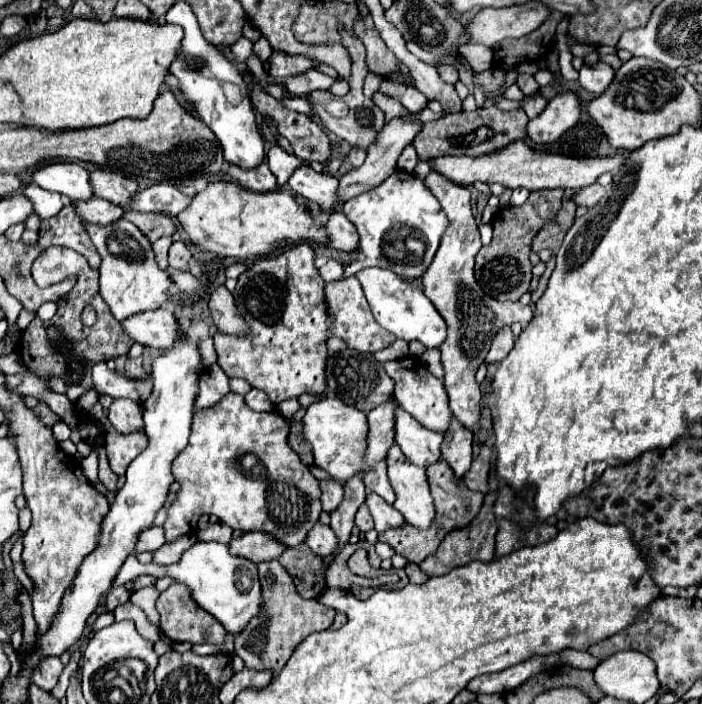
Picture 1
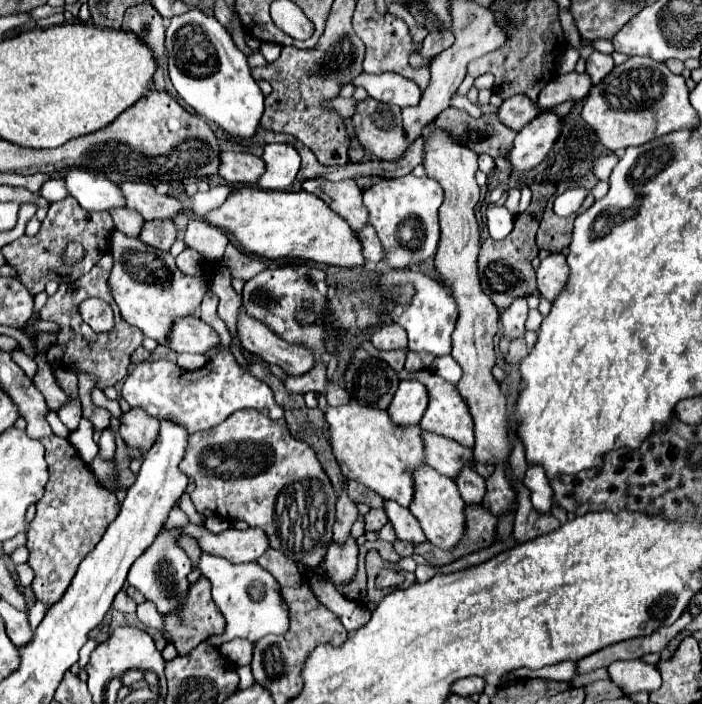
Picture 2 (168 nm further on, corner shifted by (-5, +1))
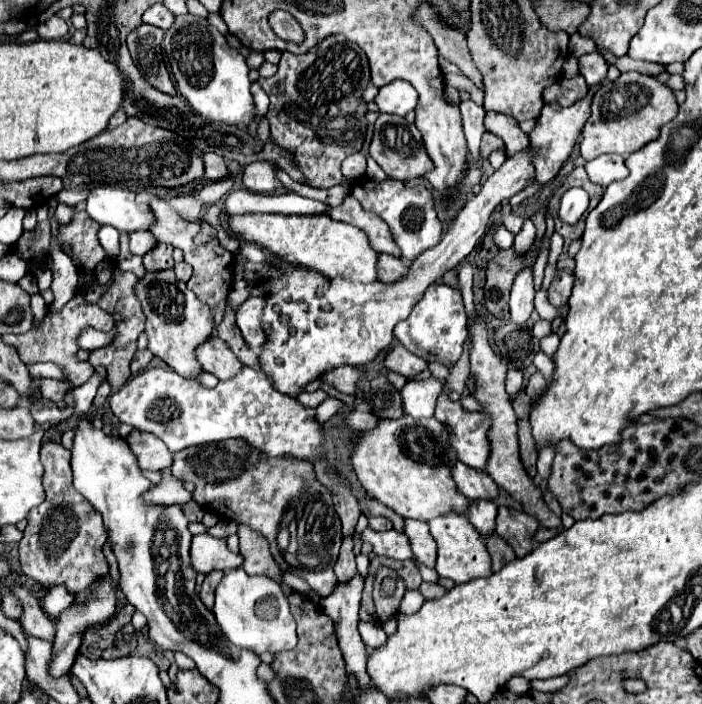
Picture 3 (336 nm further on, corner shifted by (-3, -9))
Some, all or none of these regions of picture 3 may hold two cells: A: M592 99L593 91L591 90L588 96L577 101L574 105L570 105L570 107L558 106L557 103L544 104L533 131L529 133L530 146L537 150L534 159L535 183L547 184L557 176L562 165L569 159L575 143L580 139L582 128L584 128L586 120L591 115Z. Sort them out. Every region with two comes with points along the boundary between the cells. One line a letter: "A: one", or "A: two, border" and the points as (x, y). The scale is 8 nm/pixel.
A: one

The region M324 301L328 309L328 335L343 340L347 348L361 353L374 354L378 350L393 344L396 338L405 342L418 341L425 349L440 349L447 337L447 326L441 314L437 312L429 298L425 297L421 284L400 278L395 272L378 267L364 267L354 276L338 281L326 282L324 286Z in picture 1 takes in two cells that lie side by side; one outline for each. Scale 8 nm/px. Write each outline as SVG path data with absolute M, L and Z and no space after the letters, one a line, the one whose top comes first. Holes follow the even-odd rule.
M364 267L354 276L361 284L373 317L382 328L405 342L418 341L425 345L425 349L440 349L447 337L447 326L431 300L423 294L417 280L408 281L391 270L378 267Z
M356 276L326 282L324 301L328 309L328 335L343 340L347 348L358 350L361 353L374 354L395 342L396 336L382 328L373 317L368 300L363 295L361 284Z

